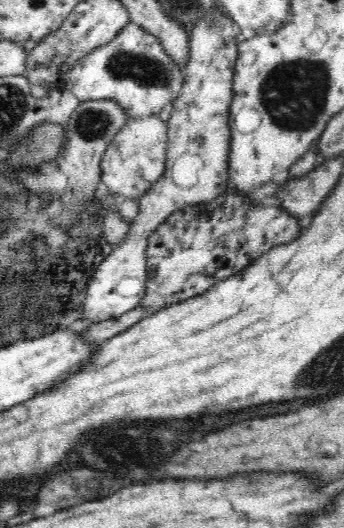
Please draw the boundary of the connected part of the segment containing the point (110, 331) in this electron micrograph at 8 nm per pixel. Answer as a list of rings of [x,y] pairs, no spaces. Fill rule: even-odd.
[[[136,306],[134,310],[130,310],[118,318],[94,323],[94,325],[90,326],[87,330],[82,330],[80,337],[82,337],[82,341],[86,341],[86,343],[108,341],[110,338],[122,334],[122,332],[125,332],[128,328],[132,328],[134,324],[140,322],[143,318],[148,318],[156,312],[158,312],[156,307],[142,308],[141,306]]]

